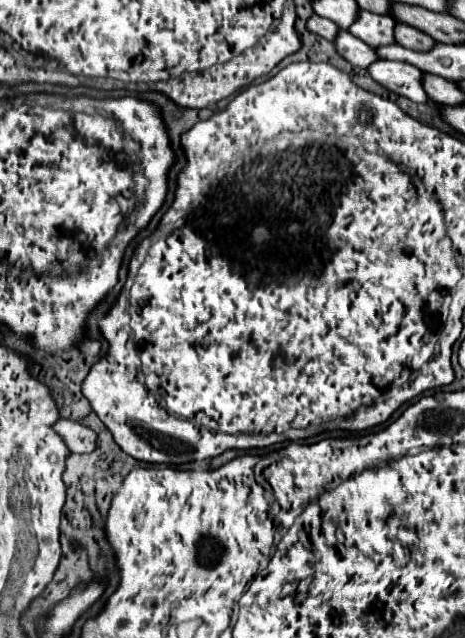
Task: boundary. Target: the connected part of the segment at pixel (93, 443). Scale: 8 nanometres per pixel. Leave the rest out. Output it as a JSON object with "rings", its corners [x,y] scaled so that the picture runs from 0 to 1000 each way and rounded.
{"rings":[[[131,657],[131,663],[118,666],[118,676],[127,676],[157,710],[200,710],[209,701],[209,679],[166,660]]]}

